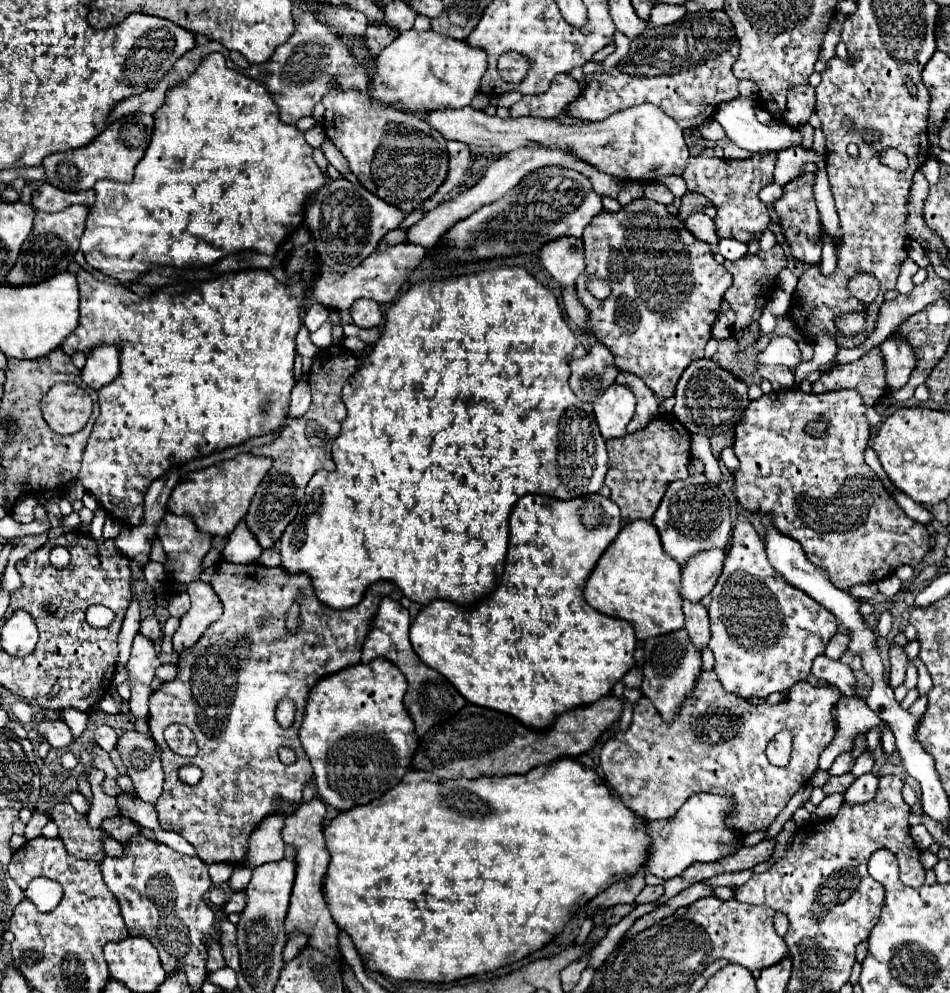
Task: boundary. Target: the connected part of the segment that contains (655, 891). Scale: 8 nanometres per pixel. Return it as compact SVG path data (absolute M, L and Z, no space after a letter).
M646 886L646 888L644 888L640 894L638 894L636 904L654 902L654 900L658 900L662 894L664 894L664 888L662 888L662 886Z

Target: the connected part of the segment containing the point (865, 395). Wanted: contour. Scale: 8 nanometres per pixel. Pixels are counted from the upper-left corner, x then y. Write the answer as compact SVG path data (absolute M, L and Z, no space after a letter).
M872 348L866 356L852 364L838 364L824 372L818 382L812 384L812 392L832 392L832 390L858 390L866 406L874 406L886 392L884 362L878 348Z

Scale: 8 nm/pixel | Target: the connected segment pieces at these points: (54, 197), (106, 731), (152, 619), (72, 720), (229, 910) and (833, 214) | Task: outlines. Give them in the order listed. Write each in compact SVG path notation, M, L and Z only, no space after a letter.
M42 184L38 188L38 196L32 196L32 206L36 210L44 210L44 212L60 212L72 204L82 204L82 206L92 206L96 200L96 192L88 190L88 192L64 192L54 188L52 184Z
M102 724L102 726L98 726L98 728L94 730L94 742L96 742L96 744L102 748L102 750L112 752L112 750L116 750L118 734L114 732L114 728L112 728L112 726Z
M148 616L148 618L144 618L142 624L140 624L140 632L142 632L144 636L148 636L150 640L160 640L160 638L162 638L162 624L158 622L156 616Z
M64 708L60 710L60 718L70 726L70 730L74 732L76 738L80 738L80 734L86 730L88 726L88 714L74 710L74 708Z
M243 891L233 893L224 905L224 912L227 915L240 913L246 906L246 895Z
M818 168L816 170L816 182L814 182L814 196L816 196L816 204L820 210L820 218L822 224L826 228L826 234L832 236L834 244L840 238L840 224L838 224L838 212L834 208L834 198L830 192L830 184L828 184L828 174L826 168Z

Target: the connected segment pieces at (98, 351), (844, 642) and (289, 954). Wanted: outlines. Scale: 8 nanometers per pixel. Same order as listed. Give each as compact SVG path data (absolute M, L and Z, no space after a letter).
M98 346L88 356L86 366L82 368L80 376L88 388L100 390L104 384L112 382L118 376L118 372L120 372L118 348L116 346Z
M836 634L830 642L828 642L828 646L826 646L826 650L824 650L824 656L828 656L830 660L840 660L840 656L846 652L846 648L848 648L848 642L850 642L850 638L846 636L846 634Z
M294 936L292 940L288 940L288 944L284 946L284 952L282 952L282 956L284 956L284 962L286 960L292 960L302 948L304 948L304 942L306 942L306 936Z

